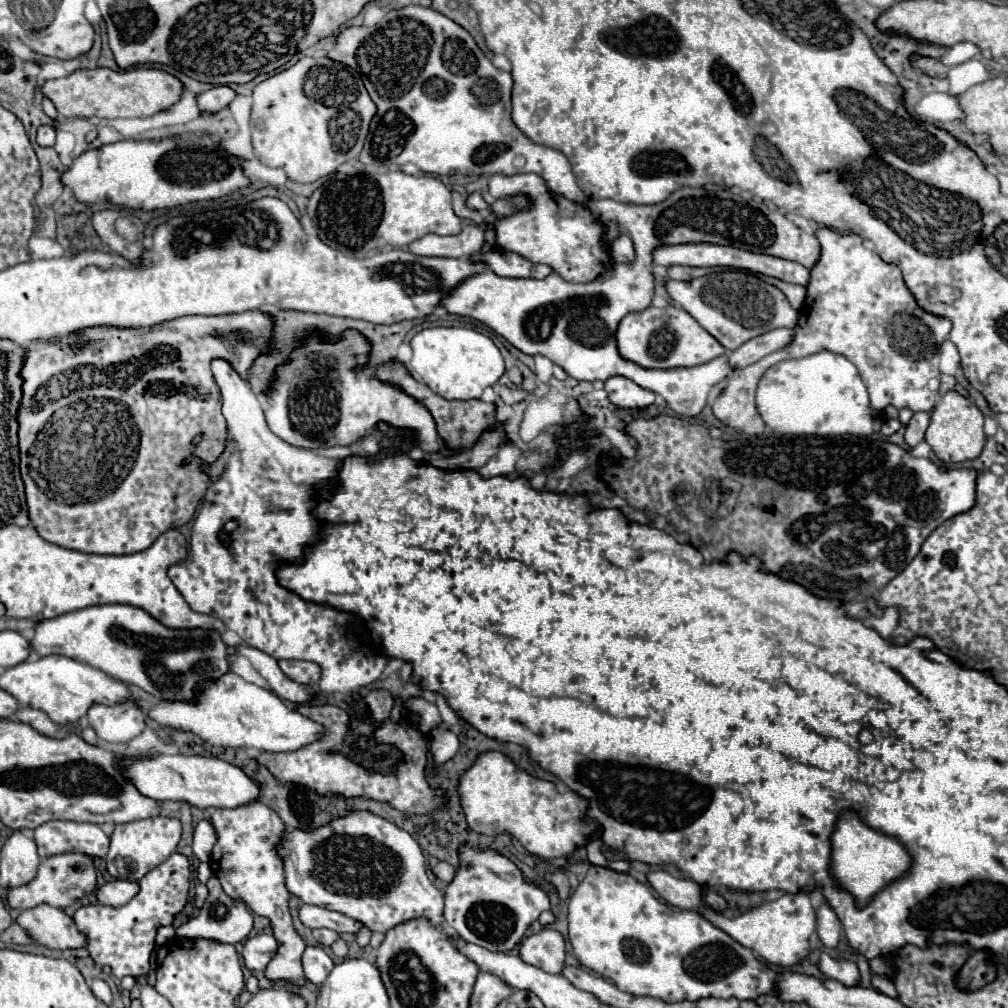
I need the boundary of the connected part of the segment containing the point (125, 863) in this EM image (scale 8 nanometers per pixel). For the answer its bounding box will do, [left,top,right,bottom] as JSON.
[106,816,182,880]

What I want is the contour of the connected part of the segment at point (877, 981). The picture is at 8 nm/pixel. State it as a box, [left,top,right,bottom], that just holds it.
[872,976,898,1000]

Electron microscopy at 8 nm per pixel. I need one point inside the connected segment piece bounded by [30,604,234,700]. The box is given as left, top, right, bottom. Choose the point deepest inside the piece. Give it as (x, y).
(126, 642)

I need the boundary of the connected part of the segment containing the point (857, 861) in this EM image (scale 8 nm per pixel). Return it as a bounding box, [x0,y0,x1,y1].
[832,812,910,906]

